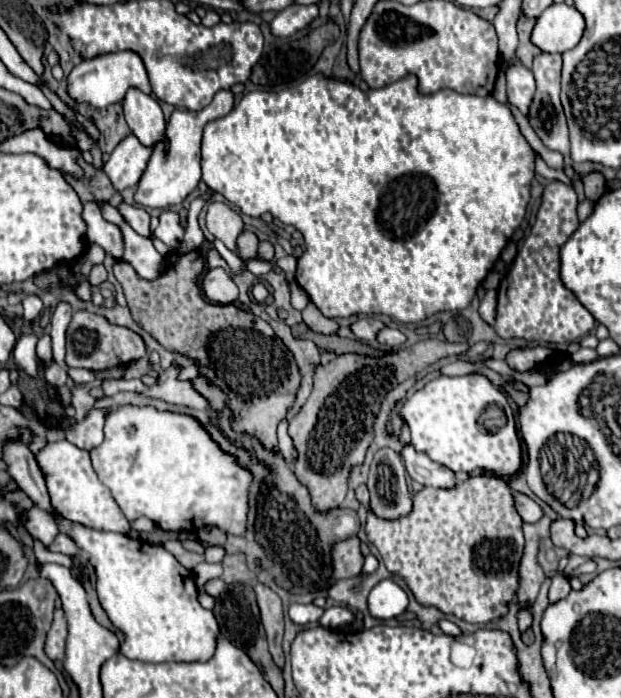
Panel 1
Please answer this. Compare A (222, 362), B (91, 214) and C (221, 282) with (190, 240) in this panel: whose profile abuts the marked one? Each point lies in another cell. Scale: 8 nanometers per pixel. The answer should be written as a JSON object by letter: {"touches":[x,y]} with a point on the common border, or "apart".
{"A":{"touches":[186,253]},"B":"apart","C":"apart"}

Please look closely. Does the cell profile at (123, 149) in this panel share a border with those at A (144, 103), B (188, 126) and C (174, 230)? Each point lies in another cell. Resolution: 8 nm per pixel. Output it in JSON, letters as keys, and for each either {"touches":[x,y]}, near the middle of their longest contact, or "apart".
{"A":{"touches":[140,142]},"B":{"touches":[145,168]},"C":"apart"}

